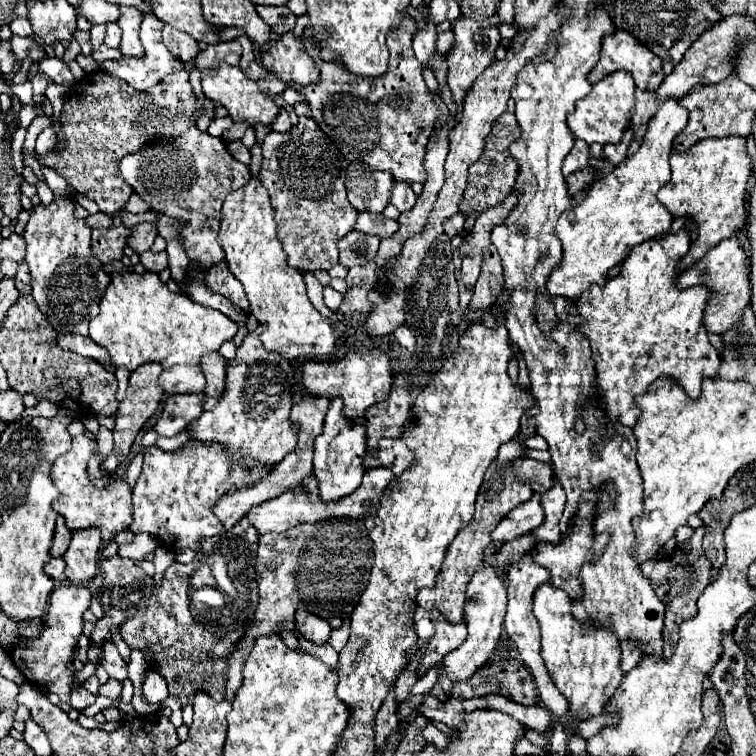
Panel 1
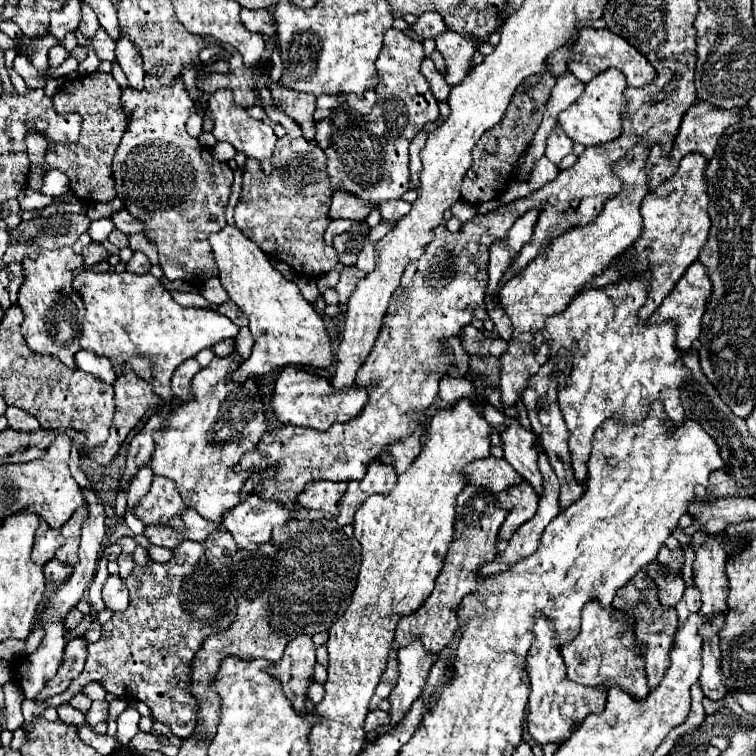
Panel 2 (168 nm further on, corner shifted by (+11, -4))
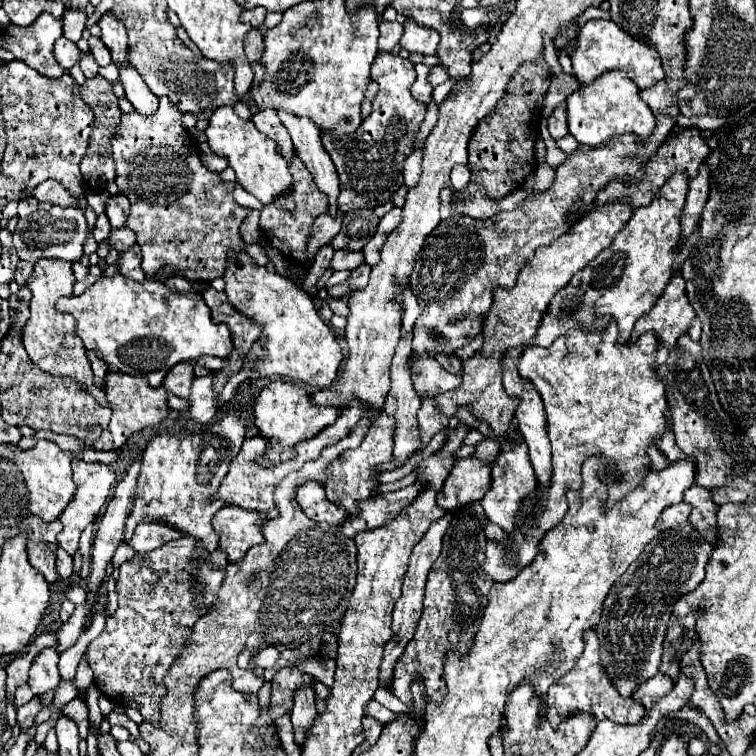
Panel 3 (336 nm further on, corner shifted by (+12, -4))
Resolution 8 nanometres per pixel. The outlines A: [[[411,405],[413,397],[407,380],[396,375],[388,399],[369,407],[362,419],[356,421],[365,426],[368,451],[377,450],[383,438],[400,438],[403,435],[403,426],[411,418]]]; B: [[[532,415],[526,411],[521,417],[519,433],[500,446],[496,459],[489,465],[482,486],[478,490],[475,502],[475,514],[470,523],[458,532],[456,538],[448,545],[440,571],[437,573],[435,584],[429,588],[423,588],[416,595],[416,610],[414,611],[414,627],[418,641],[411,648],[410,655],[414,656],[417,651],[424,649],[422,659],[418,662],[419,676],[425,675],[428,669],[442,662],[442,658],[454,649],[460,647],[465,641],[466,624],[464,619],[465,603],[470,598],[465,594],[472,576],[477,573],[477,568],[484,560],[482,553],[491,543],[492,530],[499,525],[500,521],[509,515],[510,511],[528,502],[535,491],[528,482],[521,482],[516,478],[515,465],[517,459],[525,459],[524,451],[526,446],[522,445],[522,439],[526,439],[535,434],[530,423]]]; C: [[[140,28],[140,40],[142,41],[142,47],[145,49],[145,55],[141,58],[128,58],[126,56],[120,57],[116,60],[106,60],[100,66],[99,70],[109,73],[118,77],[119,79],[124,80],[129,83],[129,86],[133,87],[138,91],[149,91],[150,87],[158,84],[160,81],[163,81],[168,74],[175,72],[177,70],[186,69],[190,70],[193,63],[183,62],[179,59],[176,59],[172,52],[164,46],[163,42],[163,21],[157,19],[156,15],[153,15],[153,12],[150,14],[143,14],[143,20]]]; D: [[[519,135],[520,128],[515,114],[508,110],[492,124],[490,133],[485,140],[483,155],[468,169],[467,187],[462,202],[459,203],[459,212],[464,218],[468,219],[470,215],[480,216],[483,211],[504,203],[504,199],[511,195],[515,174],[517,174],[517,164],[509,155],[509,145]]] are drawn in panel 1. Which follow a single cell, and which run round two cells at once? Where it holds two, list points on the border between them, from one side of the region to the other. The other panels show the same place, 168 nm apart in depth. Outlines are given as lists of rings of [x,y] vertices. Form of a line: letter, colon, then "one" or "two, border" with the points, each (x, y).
A: one
B: two, border (417, 606), (421, 605), (425, 608), (436, 609), (449, 621), (456, 622), (463, 618)
C: one
D: one

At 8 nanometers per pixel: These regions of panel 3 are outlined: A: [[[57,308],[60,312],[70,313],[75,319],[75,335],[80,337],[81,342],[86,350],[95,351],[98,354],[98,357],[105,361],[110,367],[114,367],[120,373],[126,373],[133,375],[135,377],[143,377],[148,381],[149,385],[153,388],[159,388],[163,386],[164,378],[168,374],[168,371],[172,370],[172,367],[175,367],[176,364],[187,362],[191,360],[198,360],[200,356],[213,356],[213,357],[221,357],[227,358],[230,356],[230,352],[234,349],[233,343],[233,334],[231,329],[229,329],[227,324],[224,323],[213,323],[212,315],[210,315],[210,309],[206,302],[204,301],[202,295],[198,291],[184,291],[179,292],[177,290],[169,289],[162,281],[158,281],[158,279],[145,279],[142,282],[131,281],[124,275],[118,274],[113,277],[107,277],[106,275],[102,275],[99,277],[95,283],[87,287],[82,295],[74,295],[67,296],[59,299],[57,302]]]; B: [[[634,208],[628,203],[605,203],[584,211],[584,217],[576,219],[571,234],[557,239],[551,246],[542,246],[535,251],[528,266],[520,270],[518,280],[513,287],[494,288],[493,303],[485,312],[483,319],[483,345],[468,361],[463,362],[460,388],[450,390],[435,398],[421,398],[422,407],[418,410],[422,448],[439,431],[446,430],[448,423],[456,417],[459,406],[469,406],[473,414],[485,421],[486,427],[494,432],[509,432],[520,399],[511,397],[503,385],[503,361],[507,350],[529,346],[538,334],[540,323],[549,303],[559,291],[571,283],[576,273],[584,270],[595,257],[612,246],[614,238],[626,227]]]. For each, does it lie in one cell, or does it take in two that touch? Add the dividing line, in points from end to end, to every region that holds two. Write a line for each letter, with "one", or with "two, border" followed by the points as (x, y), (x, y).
A: one
B: one

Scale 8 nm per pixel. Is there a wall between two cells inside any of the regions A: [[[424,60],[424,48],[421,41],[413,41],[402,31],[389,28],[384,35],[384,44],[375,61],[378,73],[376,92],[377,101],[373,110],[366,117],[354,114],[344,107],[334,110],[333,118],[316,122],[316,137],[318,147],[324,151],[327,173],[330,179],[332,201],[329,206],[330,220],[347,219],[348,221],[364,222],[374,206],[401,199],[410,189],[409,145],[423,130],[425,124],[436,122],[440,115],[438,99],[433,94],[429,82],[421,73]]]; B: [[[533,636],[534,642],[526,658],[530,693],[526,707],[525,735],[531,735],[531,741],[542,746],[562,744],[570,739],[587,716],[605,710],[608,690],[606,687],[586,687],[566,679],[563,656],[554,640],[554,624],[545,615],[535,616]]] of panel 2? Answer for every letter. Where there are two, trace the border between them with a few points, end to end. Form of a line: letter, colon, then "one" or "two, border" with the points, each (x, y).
A: two, border (334, 194), (338, 190), (345, 190), (373, 206)
B: one

